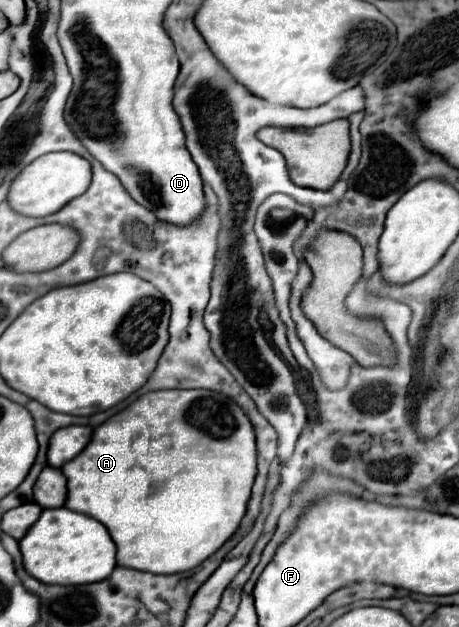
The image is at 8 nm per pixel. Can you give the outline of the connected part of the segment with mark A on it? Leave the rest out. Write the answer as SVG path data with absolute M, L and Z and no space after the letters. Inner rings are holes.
M158 390L100 424L90 444L62 466L68 478L66 508L88 514L108 528L117 548L117 565L154 574L192 570L212 556L240 526L256 478L256 434L250 418L232 398L212 390ZM218 430L218 438L202 432Z

